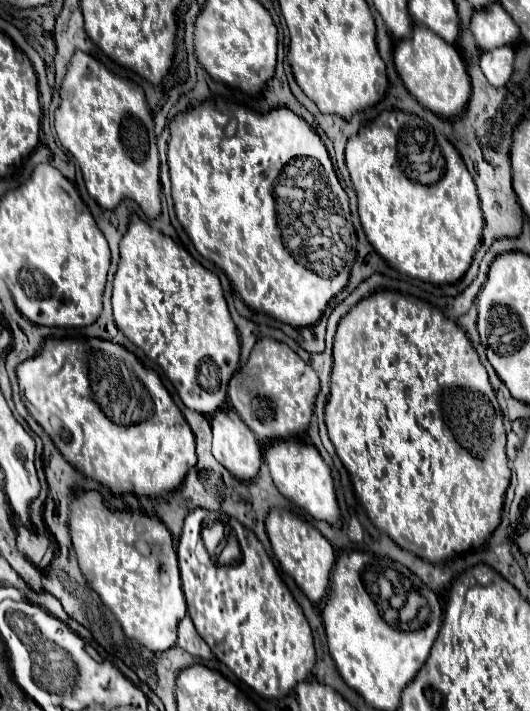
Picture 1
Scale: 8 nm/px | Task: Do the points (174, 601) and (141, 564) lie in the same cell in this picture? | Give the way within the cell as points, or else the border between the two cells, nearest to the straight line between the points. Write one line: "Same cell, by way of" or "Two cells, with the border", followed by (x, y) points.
Same cell, by way of (159, 585)

